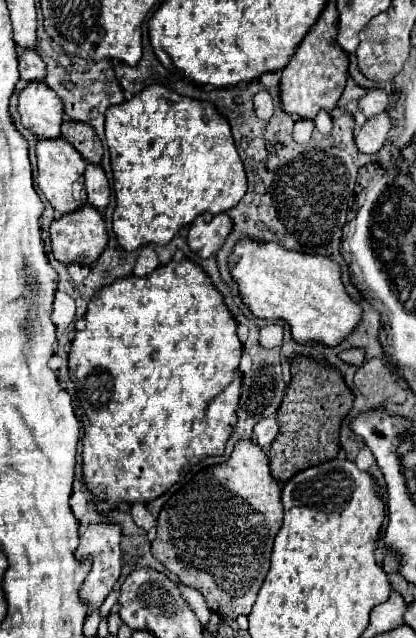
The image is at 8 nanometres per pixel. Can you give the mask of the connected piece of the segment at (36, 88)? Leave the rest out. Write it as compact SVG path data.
M34 80L18 90L18 112L22 116L22 124L38 138L60 136L64 114L62 100L44 82Z

